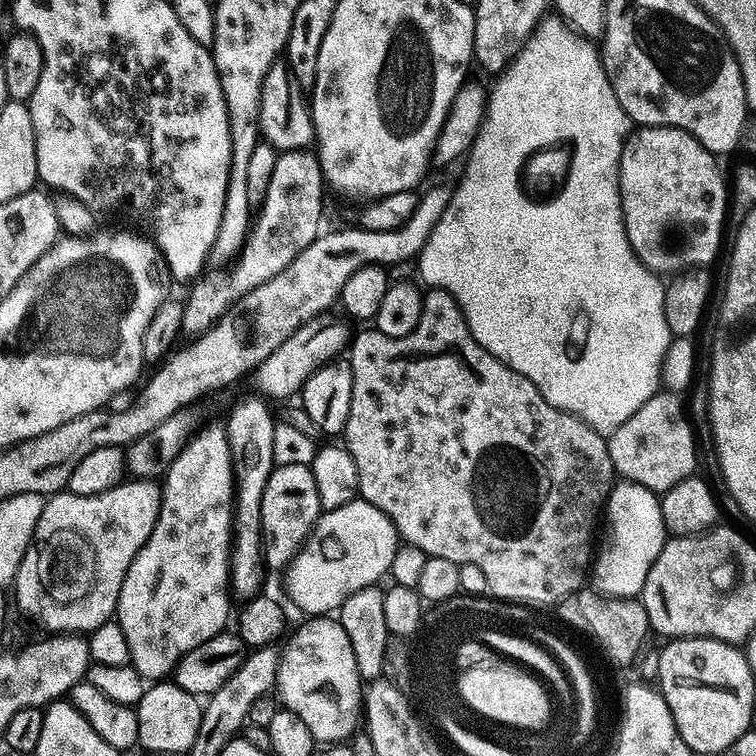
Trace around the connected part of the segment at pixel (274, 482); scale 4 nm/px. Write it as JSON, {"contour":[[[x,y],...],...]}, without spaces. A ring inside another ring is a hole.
{"contour":[[[282,465],[273,467],[262,494],[260,531],[262,533],[262,564],[265,569],[287,569],[304,547],[312,527],[320,519],[322,509],[318,486],[309,465]]]}

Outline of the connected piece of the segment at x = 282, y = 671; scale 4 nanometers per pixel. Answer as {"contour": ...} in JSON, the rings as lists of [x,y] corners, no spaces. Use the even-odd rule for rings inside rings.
{"contour":[[[308,618],[305,621],[280,658],[275,687],[275,691],[280,692],[279,703],[306,722],[313,741],[324,746],[347,741],[352,732],[352,707],[362,700],[362,677],[356,668],[350,640],[339,619]]]}

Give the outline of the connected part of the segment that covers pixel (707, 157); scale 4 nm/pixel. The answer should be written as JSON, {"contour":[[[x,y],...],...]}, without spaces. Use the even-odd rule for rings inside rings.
{"contour":[[[640,126],[629,135],[620,155],[620,205],[630,246],[645,268],[657,274],[696,270],[712,264],[720,252],[724,211],[730,208],[730,188],[716,165],[717,157],[681,128]]]}

